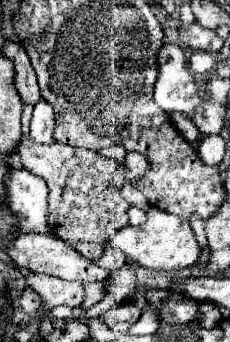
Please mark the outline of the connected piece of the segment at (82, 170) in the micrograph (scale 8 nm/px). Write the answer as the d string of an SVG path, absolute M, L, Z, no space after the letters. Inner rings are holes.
M29 135L21 137L17 153L23 167L29 173L45 179L49 187L49 221L57 237L67 241L91 241L103 245L105 241L113 239L115 231L129 225L129 203L121 197L119 187L107 185L107 181L117 175L117 163L113 159L107 159L89 149L63 145L59 141L41 145Z

